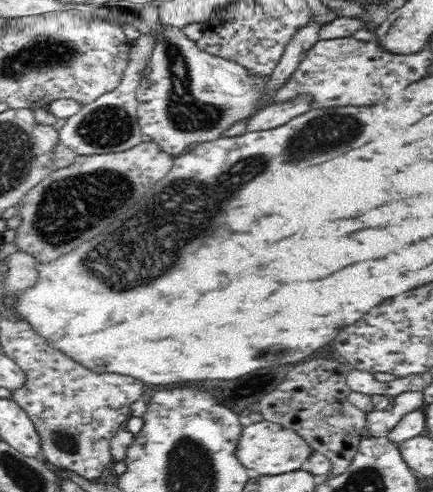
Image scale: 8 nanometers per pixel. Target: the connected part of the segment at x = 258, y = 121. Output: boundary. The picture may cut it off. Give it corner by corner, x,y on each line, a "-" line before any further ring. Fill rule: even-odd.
303,94
294,97
288,102
279,102
261,108
255,115
249,117
247,121
247,131
263,131
275,129
280,125
285,125
298,115
303,115
311,110
313,96

